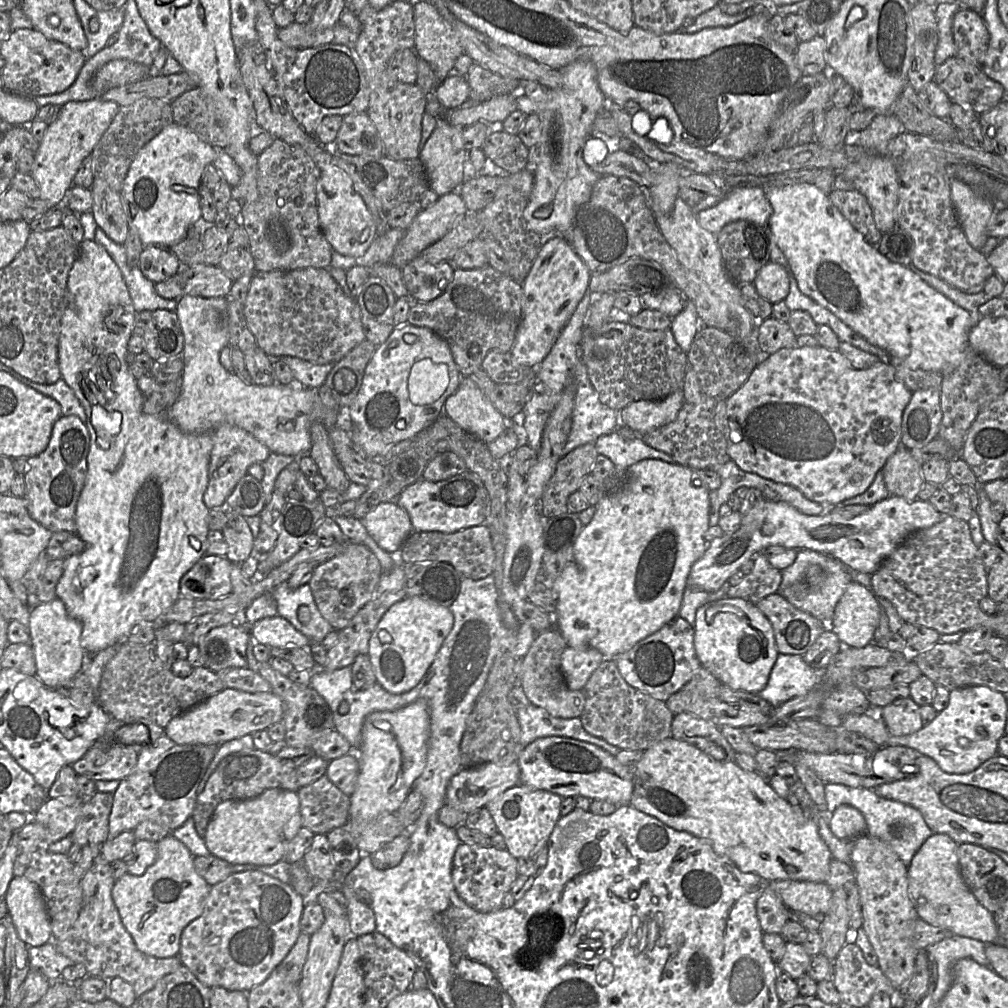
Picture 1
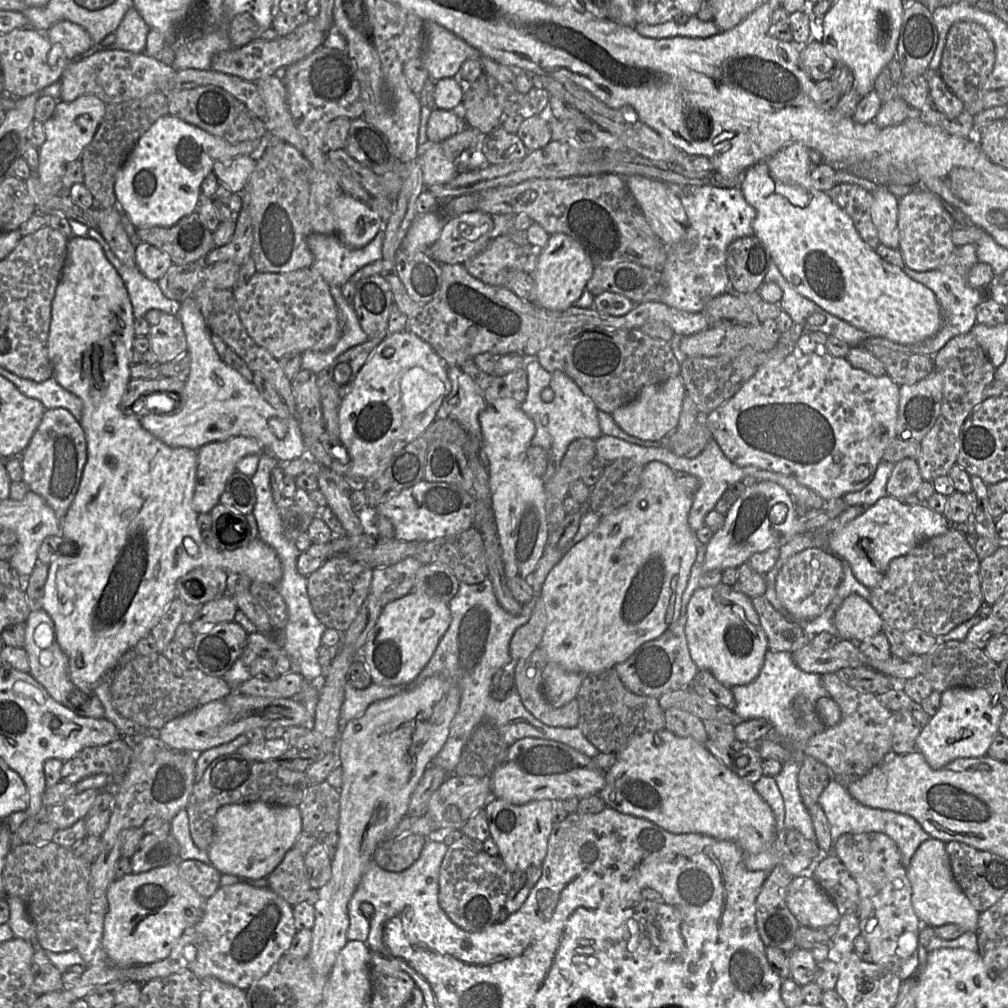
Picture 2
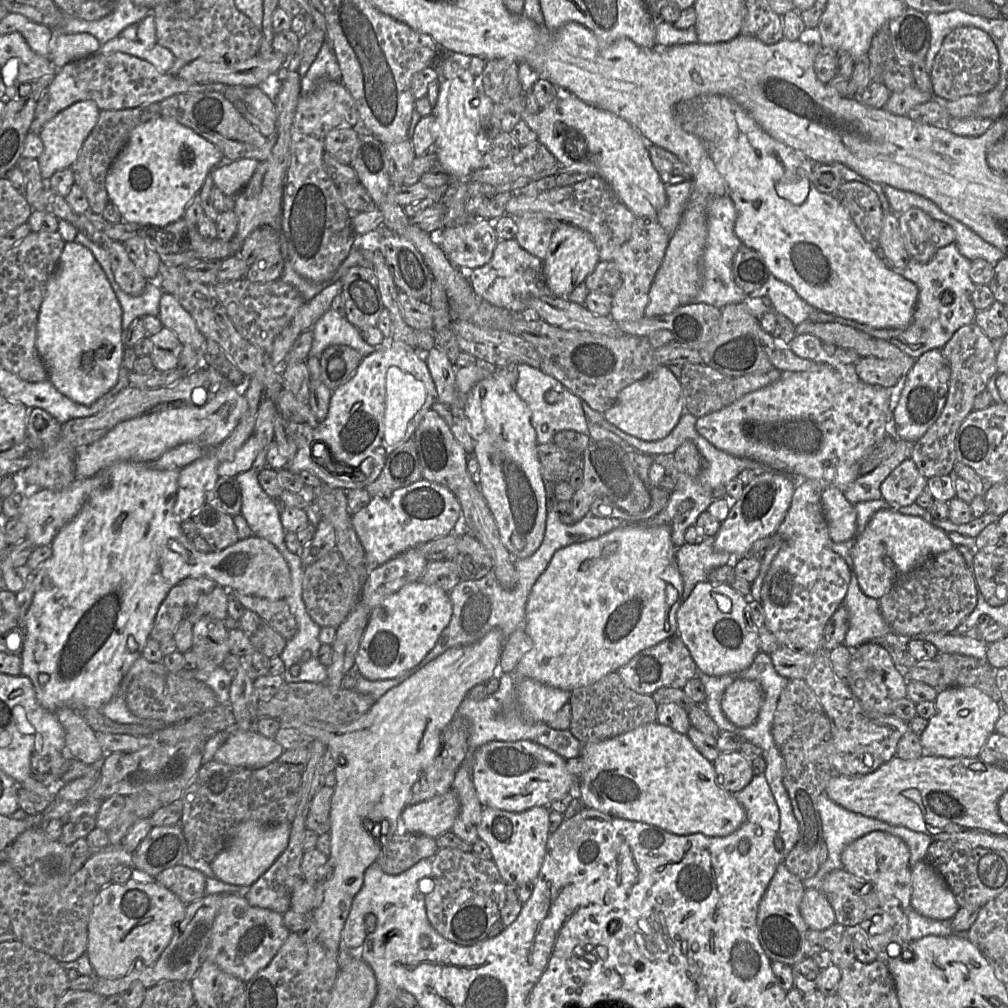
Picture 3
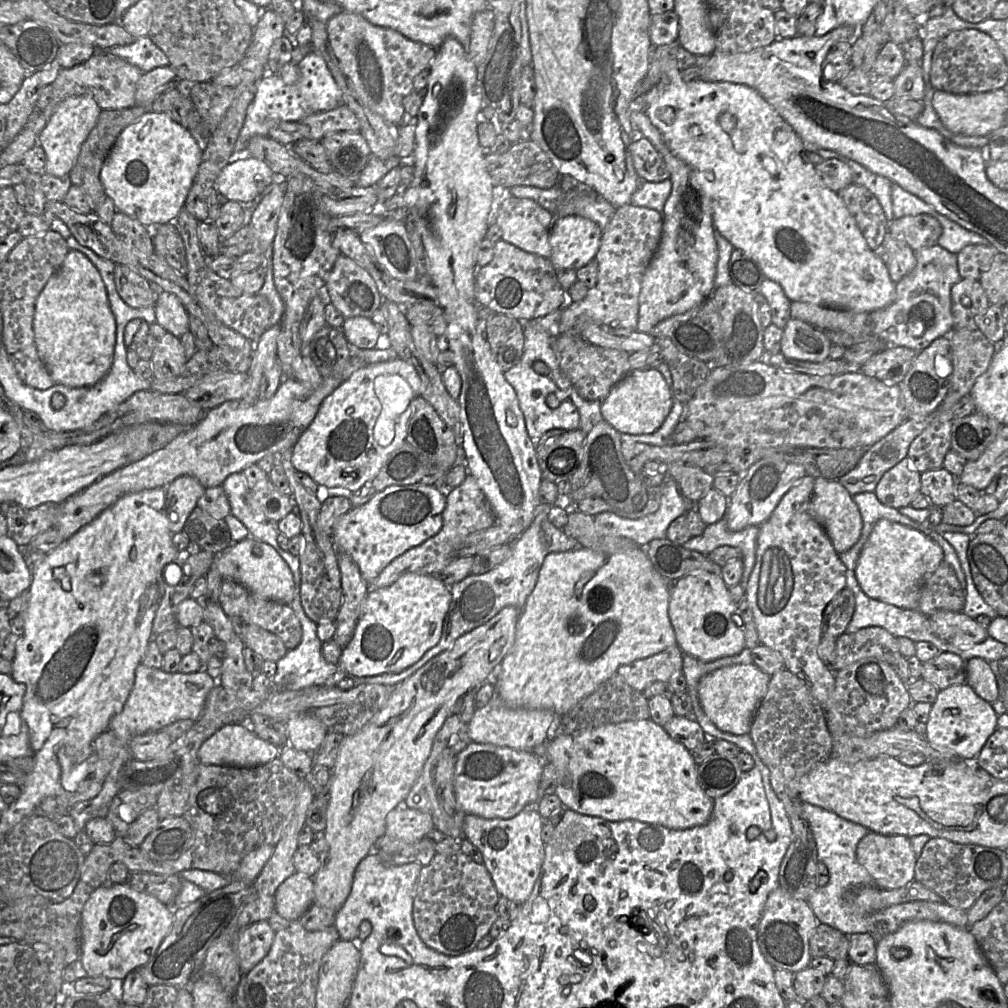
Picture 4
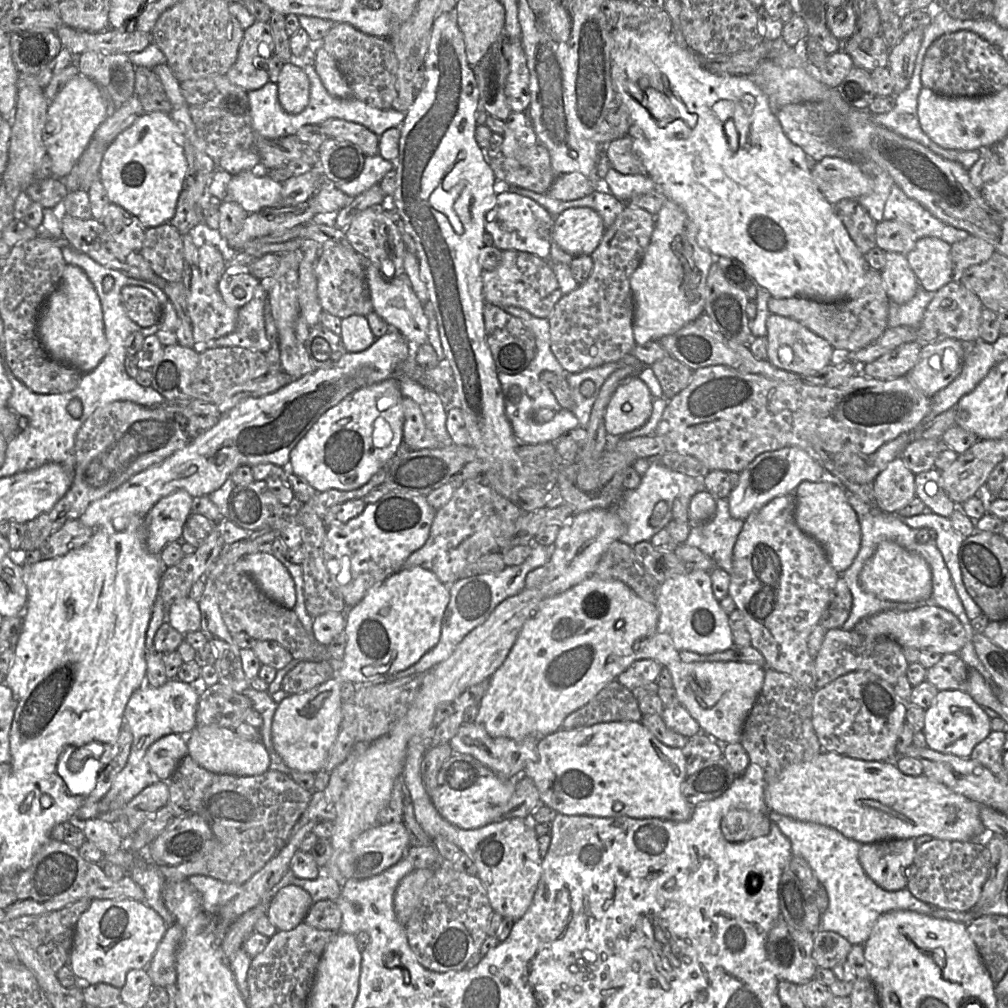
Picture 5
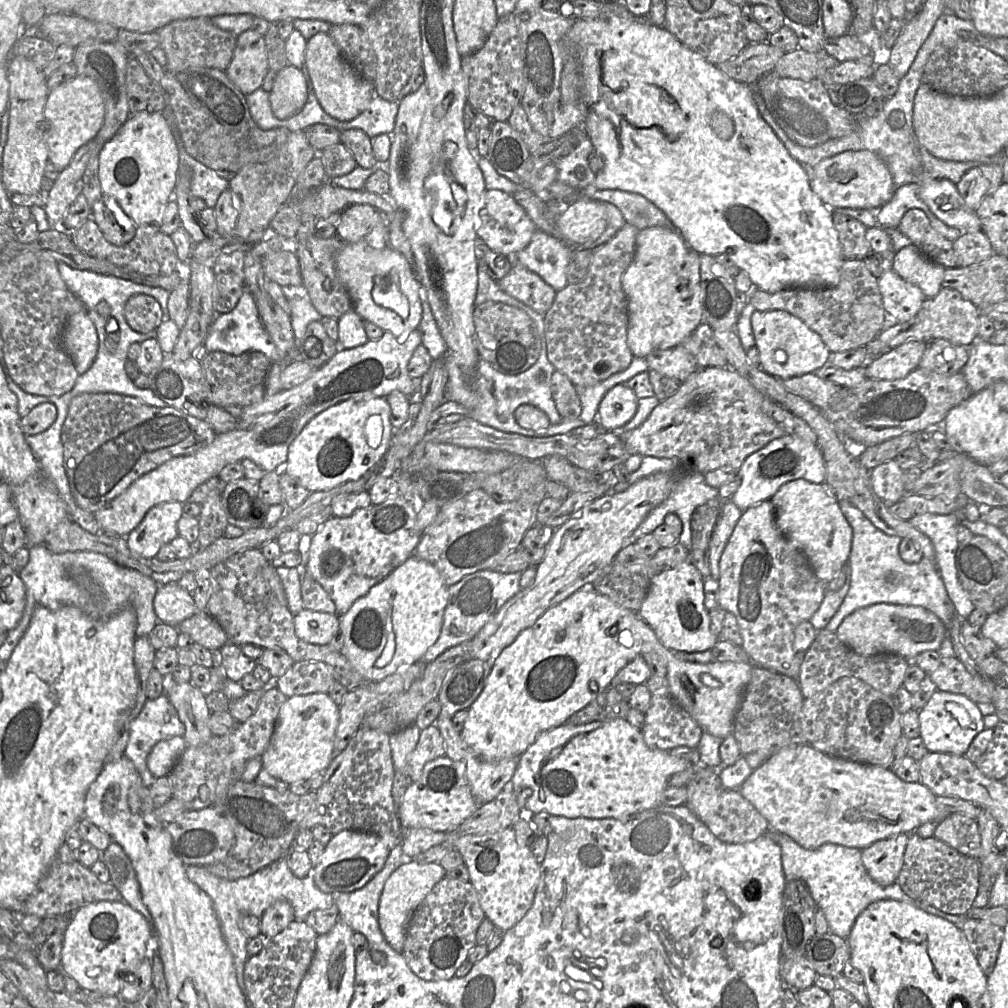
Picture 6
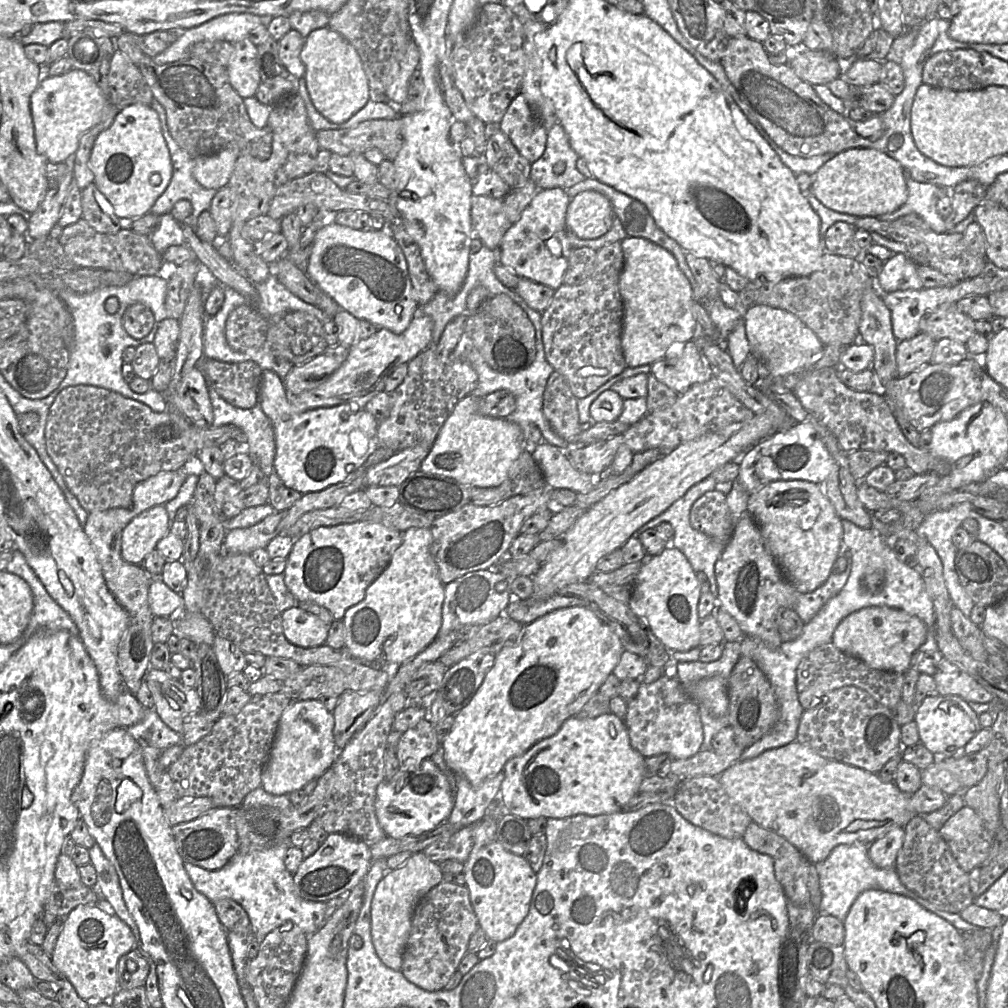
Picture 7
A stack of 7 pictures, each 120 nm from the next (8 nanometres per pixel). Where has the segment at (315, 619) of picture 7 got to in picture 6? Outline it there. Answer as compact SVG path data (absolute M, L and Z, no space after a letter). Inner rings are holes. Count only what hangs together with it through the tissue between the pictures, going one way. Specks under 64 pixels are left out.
M302 609L294 615L297 637L307 643L327 645L337 633L340 617L337 614Z

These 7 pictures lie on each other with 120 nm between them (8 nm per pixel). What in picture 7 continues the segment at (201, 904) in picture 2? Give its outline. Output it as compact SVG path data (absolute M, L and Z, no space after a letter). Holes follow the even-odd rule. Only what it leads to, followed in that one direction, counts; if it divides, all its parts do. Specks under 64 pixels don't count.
M78 905L63 918L63 928L51 960L81 999L104 1000L118 990L117 965L120 957L134 949L135 937L118 916L109 915L95 905Z

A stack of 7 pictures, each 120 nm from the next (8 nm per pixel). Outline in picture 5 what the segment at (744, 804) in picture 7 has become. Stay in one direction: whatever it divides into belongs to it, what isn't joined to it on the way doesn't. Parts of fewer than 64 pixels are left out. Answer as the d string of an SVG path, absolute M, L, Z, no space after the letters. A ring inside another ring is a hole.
M822 752L810 761L788 767L775 782L766 785L765 802L772 812L834 828L860 844L922 835L940 840L970 842L978 840L976 837L988 831L980 819L980 808L984 805L953 792L923 774L905 775L896 767L894 760L866 761L835 752Z

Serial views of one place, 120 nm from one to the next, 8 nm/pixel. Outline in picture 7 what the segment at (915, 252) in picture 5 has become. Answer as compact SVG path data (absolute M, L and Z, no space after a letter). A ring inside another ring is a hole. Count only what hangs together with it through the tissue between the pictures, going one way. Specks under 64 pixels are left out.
M903 253L893 254L883 263L875 283L881 293L924 288L917 274L917 264Z

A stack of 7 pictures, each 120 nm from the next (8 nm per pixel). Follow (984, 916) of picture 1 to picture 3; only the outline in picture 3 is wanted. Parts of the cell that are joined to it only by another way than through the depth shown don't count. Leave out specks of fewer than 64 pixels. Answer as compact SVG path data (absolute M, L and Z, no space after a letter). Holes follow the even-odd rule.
M925 860L911 874L912 908L931 919L951 920L960 907L942 875Z

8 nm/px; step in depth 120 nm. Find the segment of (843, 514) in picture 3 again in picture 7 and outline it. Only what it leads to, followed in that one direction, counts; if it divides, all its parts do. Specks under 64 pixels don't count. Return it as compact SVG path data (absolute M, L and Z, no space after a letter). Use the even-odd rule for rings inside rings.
M806 480L770 482L749 494L747 512L756 521L784 578L799 593L810 593L827 580L839 556L843 525L820 485Z

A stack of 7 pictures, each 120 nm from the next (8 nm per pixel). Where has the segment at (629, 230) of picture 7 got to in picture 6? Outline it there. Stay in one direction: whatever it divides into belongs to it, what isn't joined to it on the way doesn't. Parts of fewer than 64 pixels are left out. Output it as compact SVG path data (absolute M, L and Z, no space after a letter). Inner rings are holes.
M592 185L578 189L576 194L579 194L578 198L606 201L615 205L626 223L638 230L649 227L674 228L665 213L641 194L619 189L598 189Z

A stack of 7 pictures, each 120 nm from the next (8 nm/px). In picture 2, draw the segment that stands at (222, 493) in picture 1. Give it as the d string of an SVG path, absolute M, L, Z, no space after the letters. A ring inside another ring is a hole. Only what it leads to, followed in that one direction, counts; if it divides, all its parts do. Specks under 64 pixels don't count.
M248 436L231 437L223 441L215 441L202 446L197 450L197 474L193 495L193 508L199 514L210 512L219 504L227 480L236 472L236 464L243 457L253 454L262 454L262 445Z

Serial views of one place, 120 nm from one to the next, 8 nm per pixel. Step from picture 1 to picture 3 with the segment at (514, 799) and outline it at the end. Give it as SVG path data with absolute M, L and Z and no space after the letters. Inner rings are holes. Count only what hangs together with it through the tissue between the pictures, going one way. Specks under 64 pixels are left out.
M535 806L520 813L483 807L478 836L489 846L492 860L505 884L521 885L536 881L550 836L549 815L548 806Z

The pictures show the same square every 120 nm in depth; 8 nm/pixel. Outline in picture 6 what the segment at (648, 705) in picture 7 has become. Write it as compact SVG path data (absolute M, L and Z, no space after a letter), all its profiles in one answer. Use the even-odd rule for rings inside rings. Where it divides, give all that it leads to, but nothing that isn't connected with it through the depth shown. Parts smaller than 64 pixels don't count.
M669 693L652 694L641 732L650 748L669 751L679 746L697 748L704 731Z

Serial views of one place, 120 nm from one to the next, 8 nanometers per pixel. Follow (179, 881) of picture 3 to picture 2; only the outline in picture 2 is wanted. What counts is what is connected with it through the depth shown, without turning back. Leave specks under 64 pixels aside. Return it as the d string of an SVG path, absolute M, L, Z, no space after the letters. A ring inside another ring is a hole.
M198 860L179 861L179 873L199 895L208 899L220 887L221 873L212 865Z

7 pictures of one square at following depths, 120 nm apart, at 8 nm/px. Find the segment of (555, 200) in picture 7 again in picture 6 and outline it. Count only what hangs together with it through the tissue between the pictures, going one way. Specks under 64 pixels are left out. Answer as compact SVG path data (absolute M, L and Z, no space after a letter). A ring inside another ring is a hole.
M538 229L527 247L514 255L513 260L538 274L558 292L568 284L570 254L571 249L565 242Z

